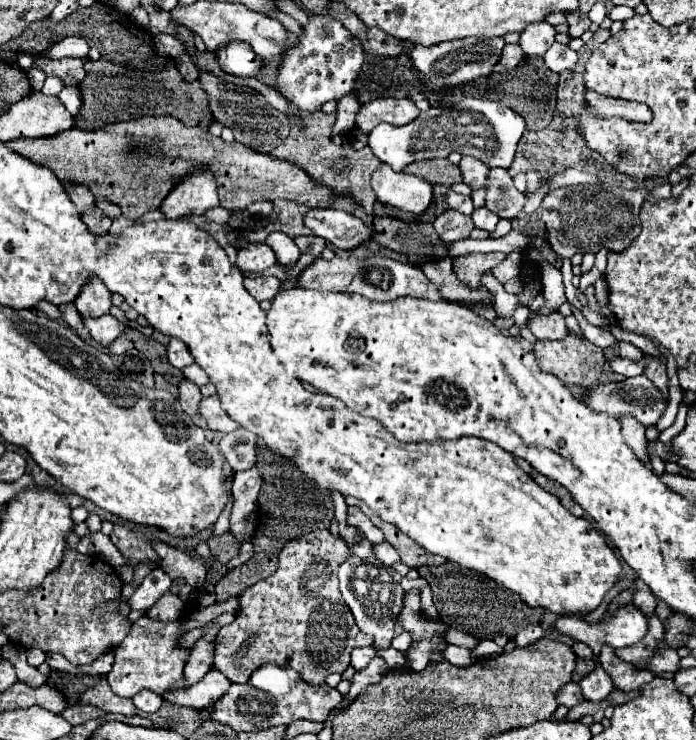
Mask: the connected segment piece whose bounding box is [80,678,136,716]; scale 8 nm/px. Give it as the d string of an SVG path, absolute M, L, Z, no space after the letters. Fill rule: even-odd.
M102 678L96 686L88 688L82 696L80 702L84 704L92 704L96 708L102 708L108 714L124 714L124 716L134 716L136 714L136 706L132 700L128 698L118 698L112 690L110 684L106 682L106 678Z

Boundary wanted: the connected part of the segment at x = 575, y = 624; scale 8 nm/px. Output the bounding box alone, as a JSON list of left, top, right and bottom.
[556,602,648,656]

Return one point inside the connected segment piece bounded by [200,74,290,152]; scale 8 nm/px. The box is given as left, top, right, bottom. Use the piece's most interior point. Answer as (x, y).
(260, 127)

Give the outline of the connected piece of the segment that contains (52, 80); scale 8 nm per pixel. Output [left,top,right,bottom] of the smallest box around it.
[42,76,64,96]

